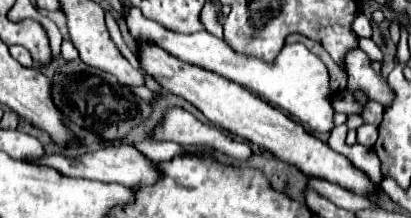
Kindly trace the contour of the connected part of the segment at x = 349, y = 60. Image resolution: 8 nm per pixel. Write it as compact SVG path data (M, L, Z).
M352 49L346 53L346 73L348 73L348 91L362 89L370 99L380 101L384 107L392 103L392 89L386 83L384 75L374 73L370 59L362 49Z

